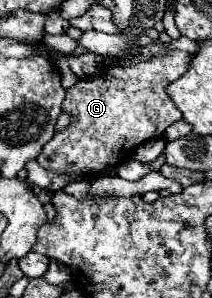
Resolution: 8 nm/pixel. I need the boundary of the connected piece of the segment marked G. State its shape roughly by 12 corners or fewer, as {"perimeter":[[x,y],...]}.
{"perimeter":[[191,53],[109,59],[67,89],[39,165],[107,173],[181,119]]}

